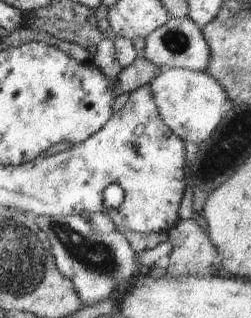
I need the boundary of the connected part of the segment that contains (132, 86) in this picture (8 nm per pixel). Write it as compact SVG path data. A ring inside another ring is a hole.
M137 58L129 67L124 67L114 82L114 93L120 96L123 93L132 94L136 89L150 84L150 81L158 75L156 65L147 61L146 58Z

